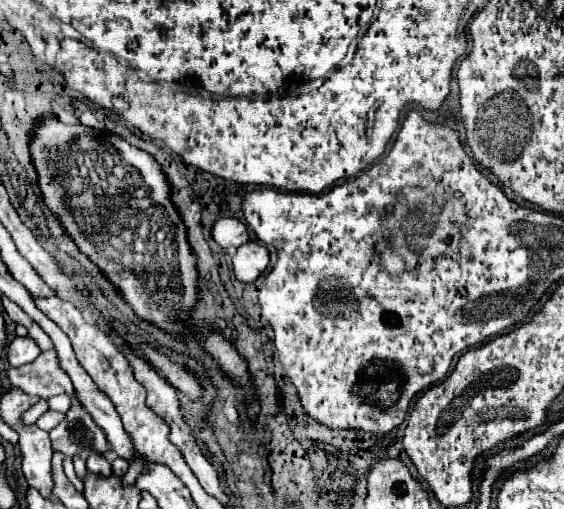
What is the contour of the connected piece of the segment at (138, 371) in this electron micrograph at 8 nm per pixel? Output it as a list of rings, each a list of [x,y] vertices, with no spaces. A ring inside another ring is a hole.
[[[121,344],[121,348],[125,350],[125,354],[129,354],[129,362],[133,362],[137,382],[141,382],[147,388],[149,408],[153,408],[163,418],[183,418],[179,410],[177,392],[145,360],[135,356],[133,350],[129,350],[125,344]]]

